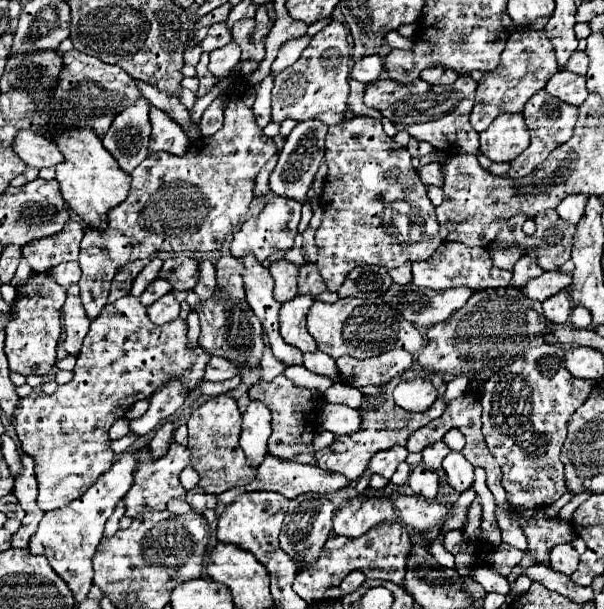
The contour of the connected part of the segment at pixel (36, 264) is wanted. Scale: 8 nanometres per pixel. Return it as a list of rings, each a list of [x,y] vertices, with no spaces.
[[[68,221],[60,233],[54,237],[38,239],[36,243],[30,243],[22,249],[24,259],[30,263],[32,271],[48,271],[56,263],[78,259],[80,241],[82,241],[84,229],[78,221]]]

